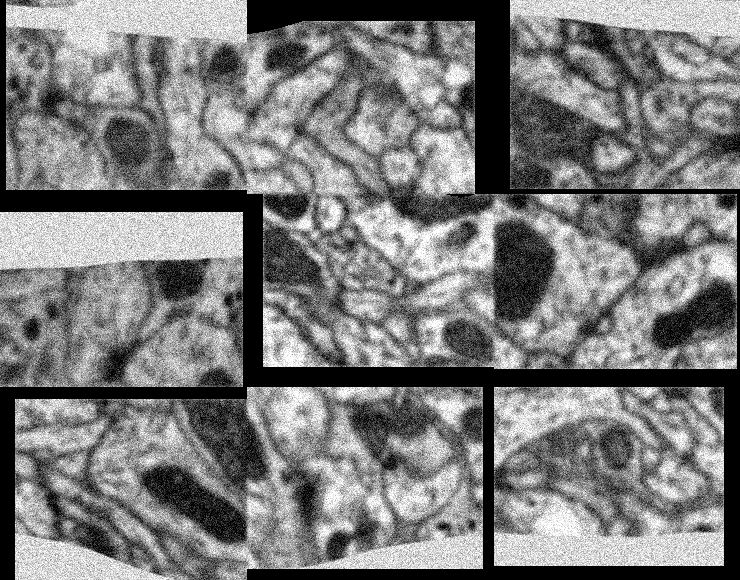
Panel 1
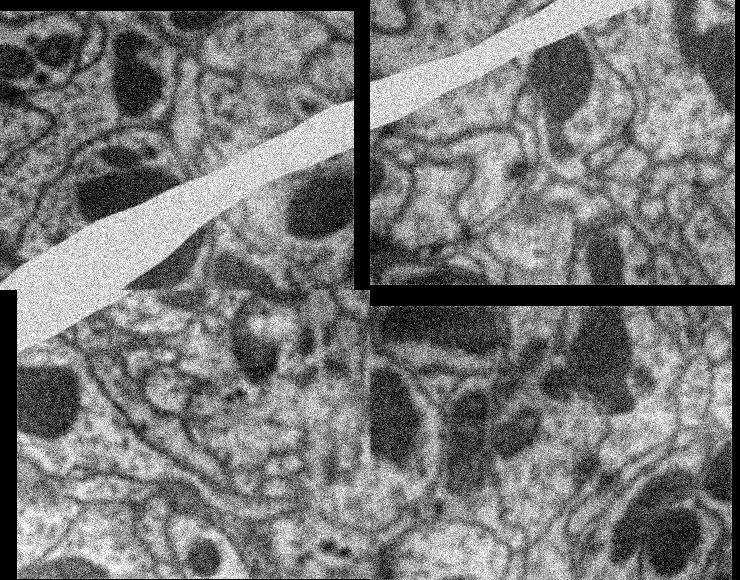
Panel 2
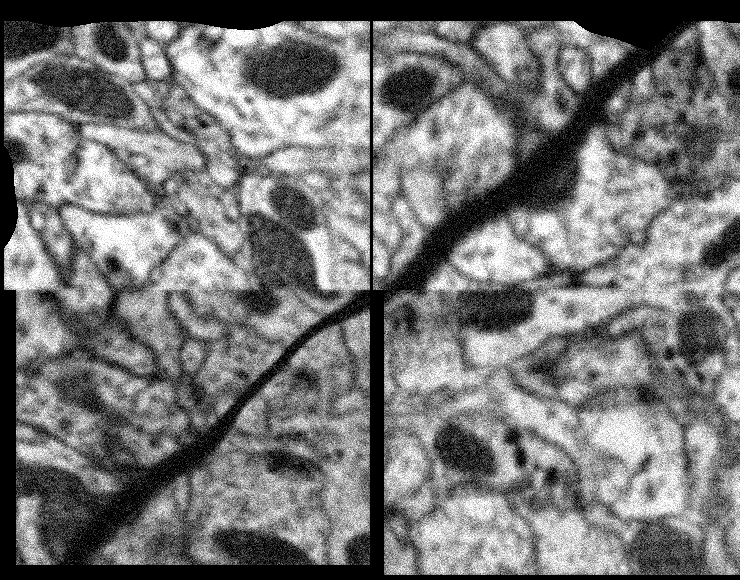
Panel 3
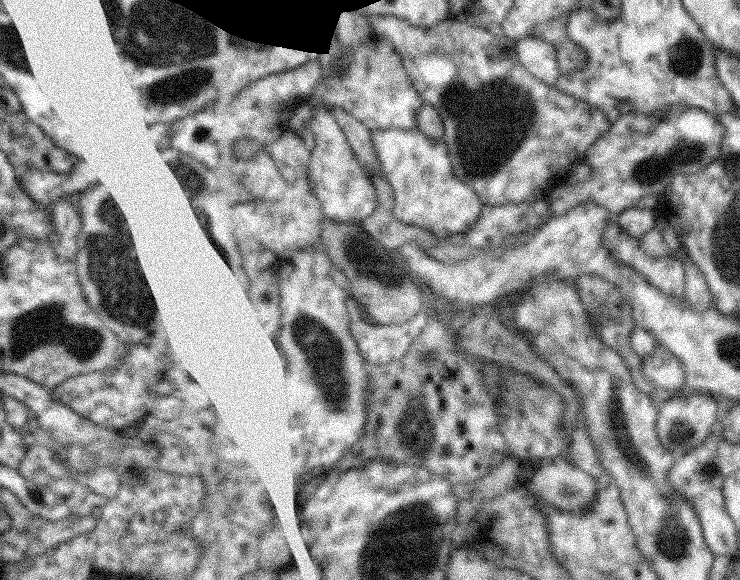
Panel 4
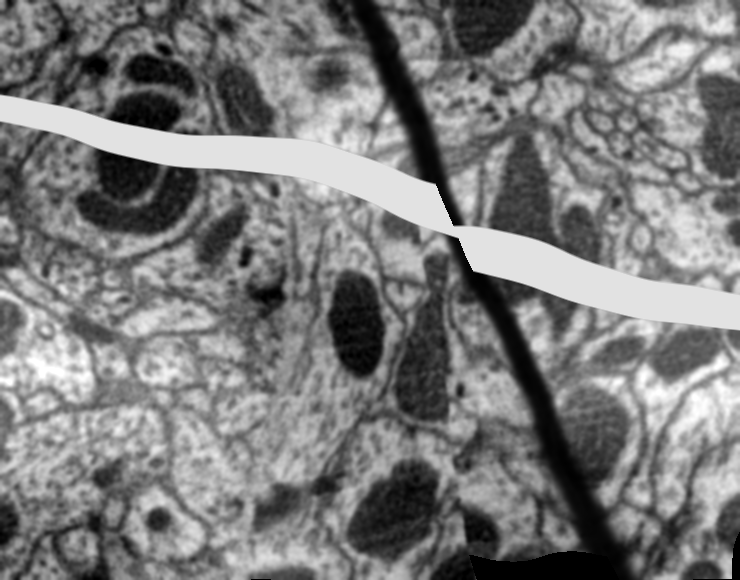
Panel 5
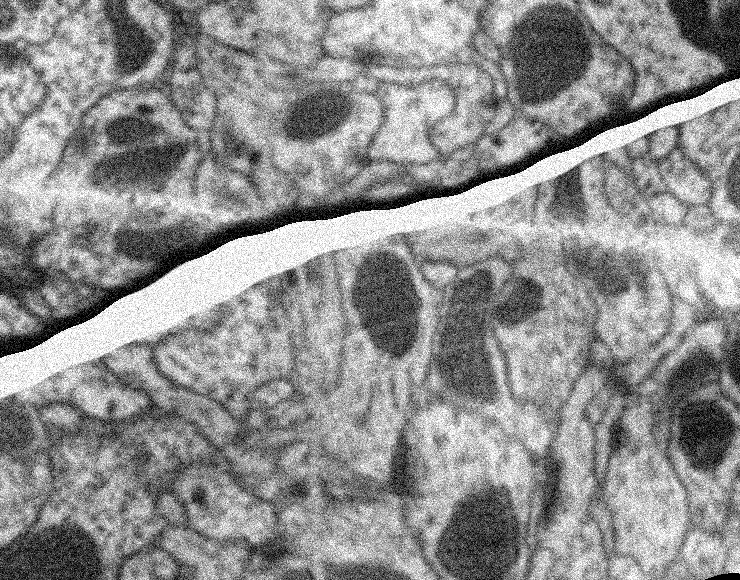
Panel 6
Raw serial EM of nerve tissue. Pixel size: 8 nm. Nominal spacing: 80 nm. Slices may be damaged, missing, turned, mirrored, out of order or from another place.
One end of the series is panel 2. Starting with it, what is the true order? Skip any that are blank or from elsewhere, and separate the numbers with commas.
2, 6, 5, 4, 1, 3

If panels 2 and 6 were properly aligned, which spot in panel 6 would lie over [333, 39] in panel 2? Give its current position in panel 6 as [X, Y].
[337, 12]

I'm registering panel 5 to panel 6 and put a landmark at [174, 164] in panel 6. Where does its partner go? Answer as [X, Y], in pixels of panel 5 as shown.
[184, 113]

